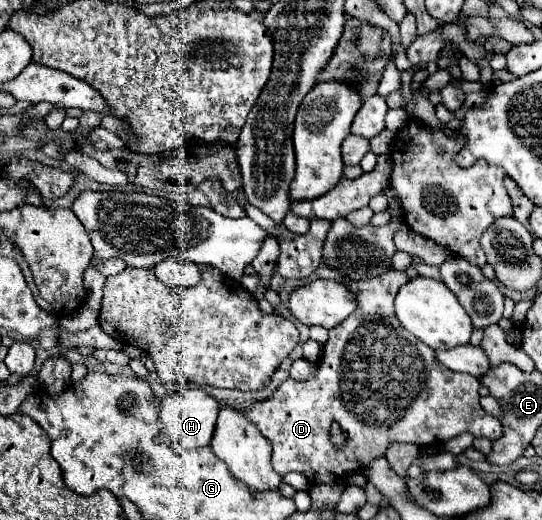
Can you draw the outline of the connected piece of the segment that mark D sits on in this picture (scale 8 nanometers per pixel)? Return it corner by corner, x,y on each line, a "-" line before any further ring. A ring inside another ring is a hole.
385,271
379,277
357,283
347,279
345,285
355,295
357,309
343,323
329,331
329,341
323,345
313,379
295,381
289,377
269,399
251,401
245,409
241,409
243,415
261,431
261,435
271,441
271,463
279,475
299,471
311,483
331,483
345,473
363,469
373,459
383,457
389,443
413,443
417,447
427,447
443,445
461,433
471,433
473,437
485,437
491,441
503,435
501,421
479,405
479,379
443,367
435,359
433,351
417,337
409,335
409,331
405,331
397,321
393,313
393,299
405,281
409,281
405,271
-
333,421
337,421
347,433
349,443
341,451
333,449
329,441
329,429

